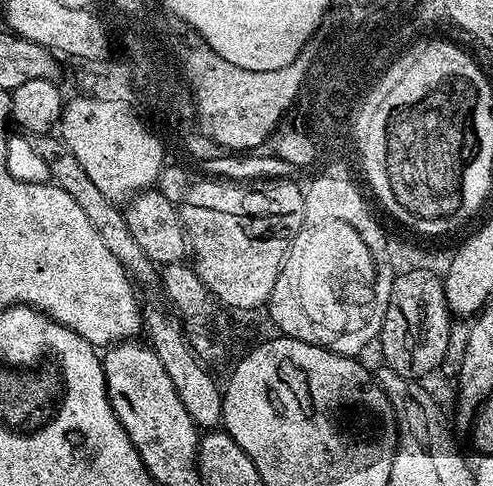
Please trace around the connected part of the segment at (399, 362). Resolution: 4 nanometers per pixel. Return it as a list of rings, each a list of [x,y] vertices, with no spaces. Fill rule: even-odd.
[[[410,270],[397,275],[391,284],[390,298],[384,302],[382,311],[382,359],[392,372],[411,380],[422,380],[425,374],[430,374],[441,367],[444,352],[448,348],[448,332],[452,325],[452,315],[446,306],[446,297],[442,287],[442,278],[430,271]]]

